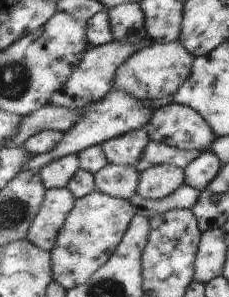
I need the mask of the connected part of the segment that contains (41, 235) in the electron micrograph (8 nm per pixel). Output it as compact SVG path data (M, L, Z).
M69 187L50 189L28 239L39 248L52 251L77 204L78 198Z

